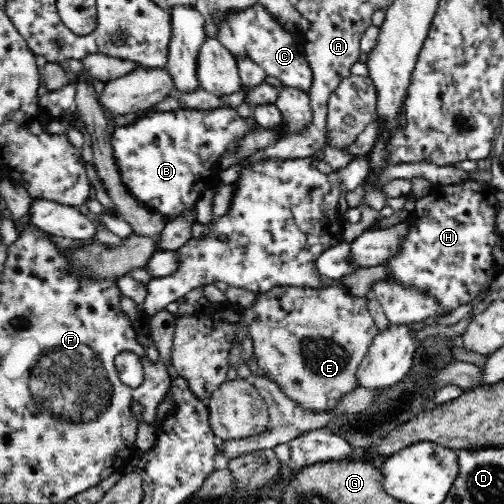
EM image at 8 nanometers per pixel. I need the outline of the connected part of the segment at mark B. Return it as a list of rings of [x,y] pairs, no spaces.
[[[152,106],[151,110],[148,110],[148,112],[144,111],[144,114],[139,116],[138,119],[134,120],[134,122],[128,123],[127,125],[117,126],[114,129],[113,134],[111,134],[110,142],[112,143],[112,152],[115,158],[115,163],[116,163],[116,166],[118,167],[118,172],[120,173],[120,176],[121,176],[121,183],[127,188],[129,193],[132,196],[134,196],[134,198],[137,198],[146,208],[149,208],[153,212],[159,212],[165,218],[167,222],[170,220],[174,220],[174,218],[178,218],[178,216],[180,216],[182,212],[188,212],[188,210],[192,206],[194,206],[194,204],[196,204],[198,200],[200,200],[200,196],[202,196],[202,192],[204,192],[206,188],[211,187],[211,186],[214,187],[219,184],[219,176],[220,176],[220,173],[223,171],[222,169],[220,169],[220,156],[222,156],[222,154],[226,152],[226,148],[228,148],[230,144],[234,144],[234,142],[238,142],[238,140],[240,140],[240,138],[244,138],[244,136],[248,134],[248,132],[256,131],[257,122],[256,122],[256,119],[254,119],[252,114],[250,114],[247,118],[240,117],[240,114],[238,114],[238,112],[236,111],[236,108],[234,109],[234,107],[218,107],[218,108],[213,108],[212,110],[208,109],[208,110],[203,110],[203,111],[198,110],[198,109],[182,109],[182,108],[180,108],[177,111],[154,111],[152,109],[153,107],[154,106]]]

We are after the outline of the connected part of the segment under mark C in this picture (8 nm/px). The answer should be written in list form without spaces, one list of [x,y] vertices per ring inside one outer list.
[[[253,4],[247,9],[228,11],[227,15],[217,22],[216,39],[236,58],[249,56],[252,62],[264,69],[267,76],[274,76],[284,87],[302,89],[309,94],[313,83],[312,69],[305,57],[306,41],[304,33],[289,32],[278,23],[264,5]]]

